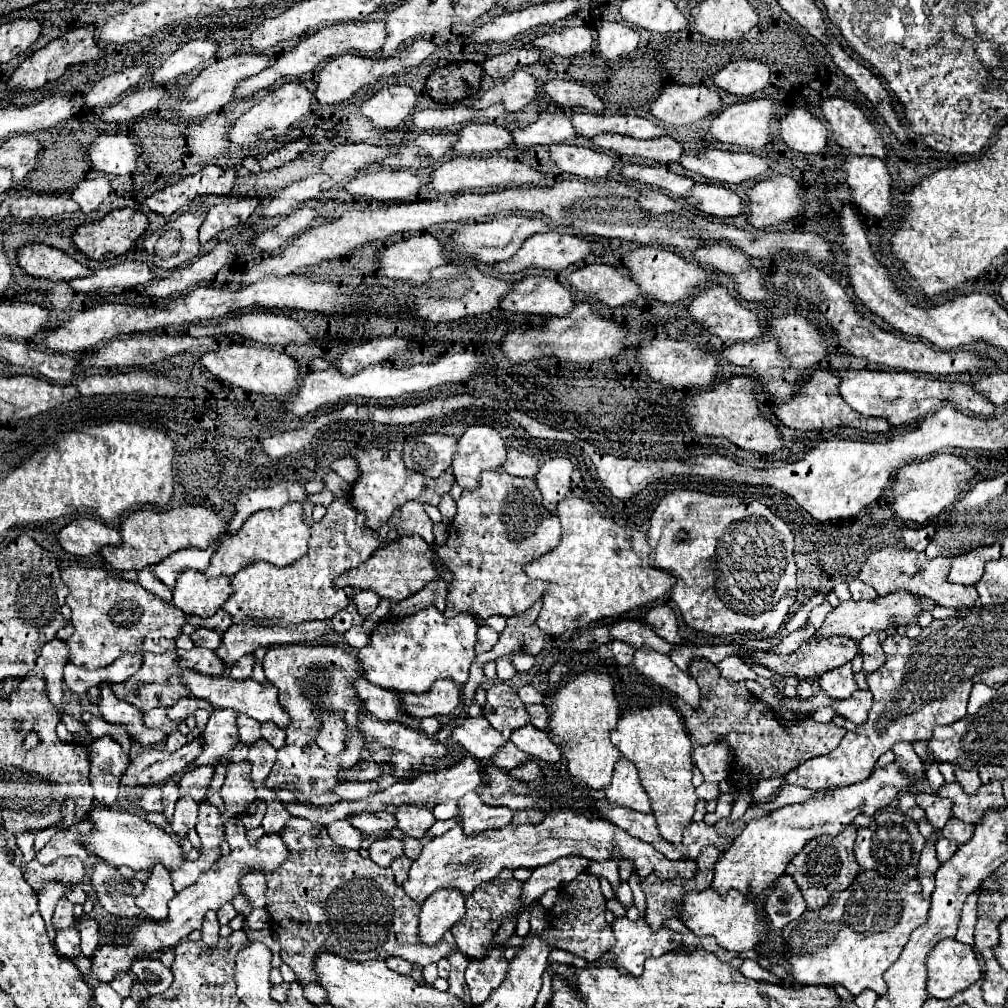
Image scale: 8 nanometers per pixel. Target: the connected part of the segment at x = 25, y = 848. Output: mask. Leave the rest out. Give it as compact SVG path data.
M28 832L16 836L17 846L19 846L23 854L23 873L25 873L27 863L30 862L30 859L35 858L35 852L33 850L35 837L35 834Z

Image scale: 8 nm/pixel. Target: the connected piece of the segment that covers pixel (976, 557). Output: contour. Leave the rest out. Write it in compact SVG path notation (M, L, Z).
M991 544L991 546L983 546L983 548L977 548L977 550L965 552L965 554L957 556L953 560L949 580L973 586L975 582L981 580L985 564L989 560L997 560L997 558L1001 558L1001 546L999 544Z

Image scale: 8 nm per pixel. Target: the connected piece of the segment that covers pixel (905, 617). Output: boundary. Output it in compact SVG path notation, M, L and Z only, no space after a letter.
M897 590L889 596L879 596L877 600L873 602L841 602L837 608L833 608L825 620L823 620L823 626L819 630L815 630L815 640L827 640L827 638L833 638L833 636L845 636L845 638L851 638L855 642L859 642L863 636L867 636L869 632L877 630L877 632L883 632L887 630L889 626L907 626L907 624L915 624L917 622L917 614L921 612L919 604L917 604L917 596L911 596L907 594L907 590Z

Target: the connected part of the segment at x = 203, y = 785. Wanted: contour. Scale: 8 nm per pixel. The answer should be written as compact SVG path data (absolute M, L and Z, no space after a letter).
M197 766L195 770L183 774L183 778L179 780L179 792L181 796L193 796L197 802L203 800L207 786L211 782L215 774L215 766Z

